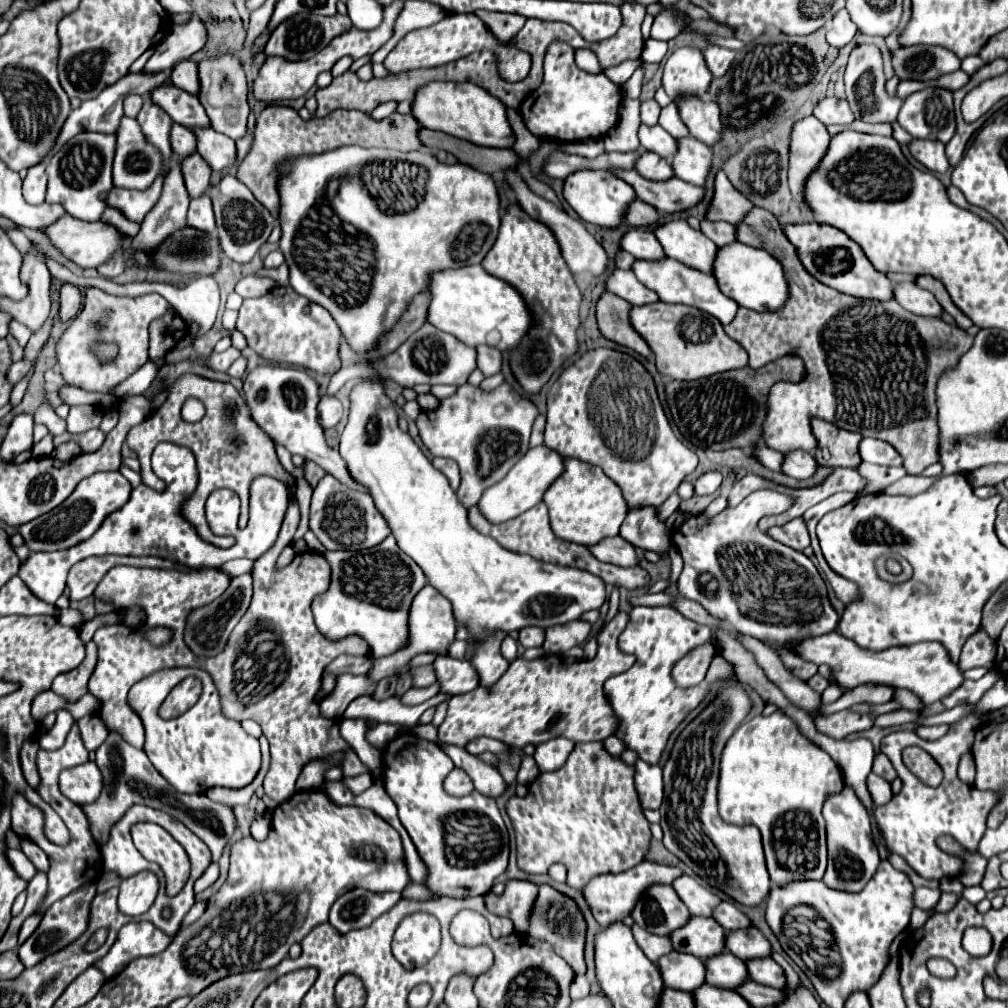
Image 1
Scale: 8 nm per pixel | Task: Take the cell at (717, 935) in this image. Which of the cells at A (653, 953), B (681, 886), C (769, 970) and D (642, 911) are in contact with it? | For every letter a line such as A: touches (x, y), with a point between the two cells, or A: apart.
A: touches (670, 942)
B: touches (701, 915)
C: apart
D: touches (680, 926)

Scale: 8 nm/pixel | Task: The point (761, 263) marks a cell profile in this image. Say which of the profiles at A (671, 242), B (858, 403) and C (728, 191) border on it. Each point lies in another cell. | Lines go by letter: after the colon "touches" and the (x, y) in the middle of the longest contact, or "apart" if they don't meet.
A: touches (713, 260)
B: touches (783, 274)
C: apart

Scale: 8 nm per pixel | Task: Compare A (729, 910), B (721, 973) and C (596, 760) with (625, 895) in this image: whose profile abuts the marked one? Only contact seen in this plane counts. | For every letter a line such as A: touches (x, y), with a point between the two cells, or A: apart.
A: apart
B: apart
C: touches (610, 873)

